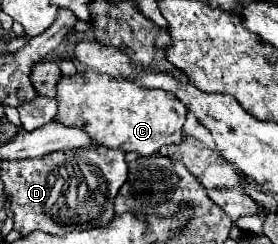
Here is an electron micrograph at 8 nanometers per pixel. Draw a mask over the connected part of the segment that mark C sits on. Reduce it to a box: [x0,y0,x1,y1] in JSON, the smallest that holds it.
[57,71,187,157]

